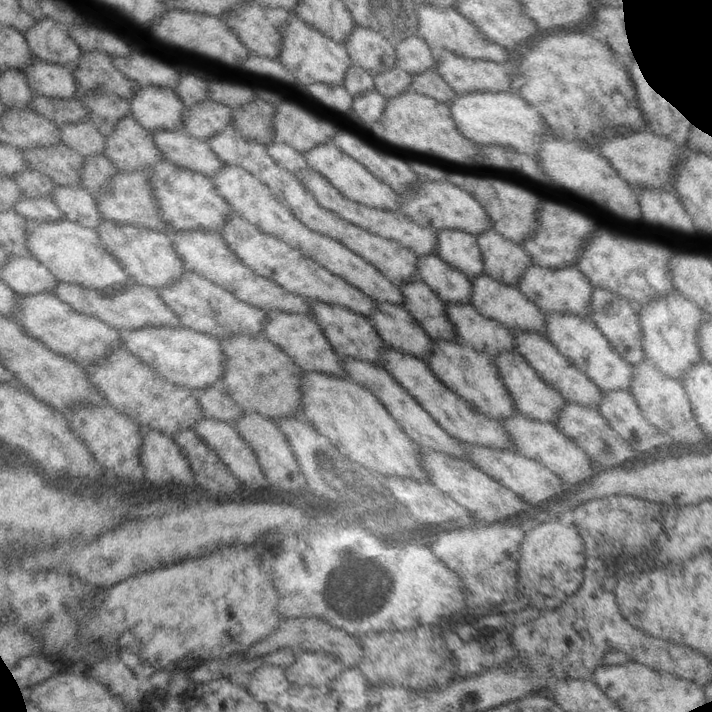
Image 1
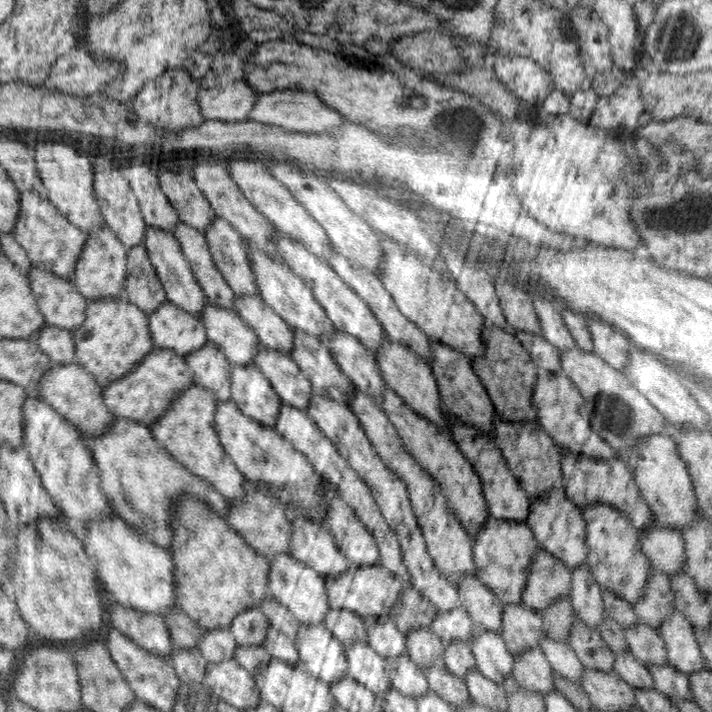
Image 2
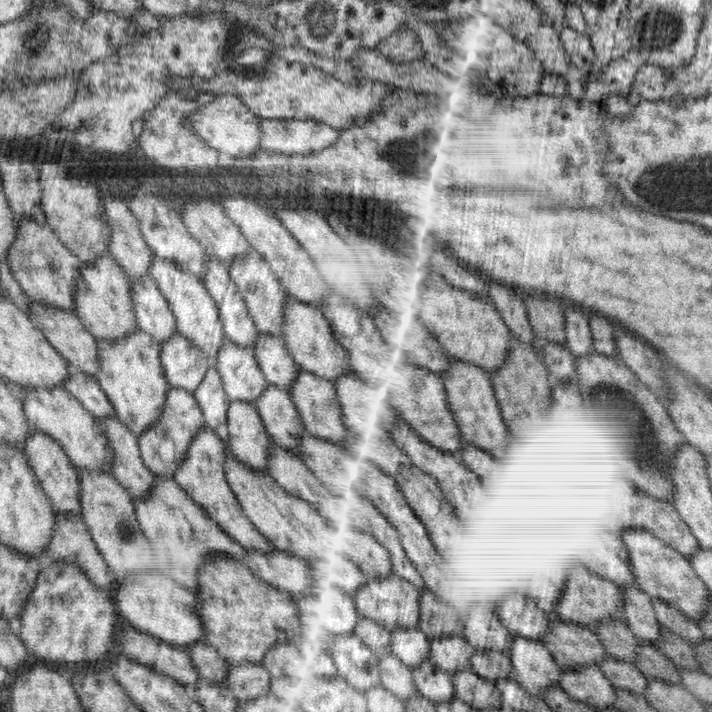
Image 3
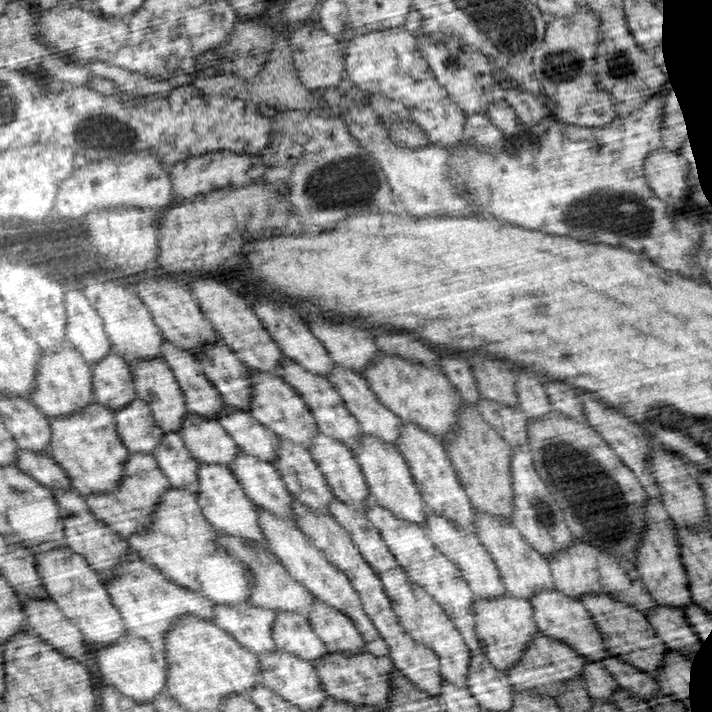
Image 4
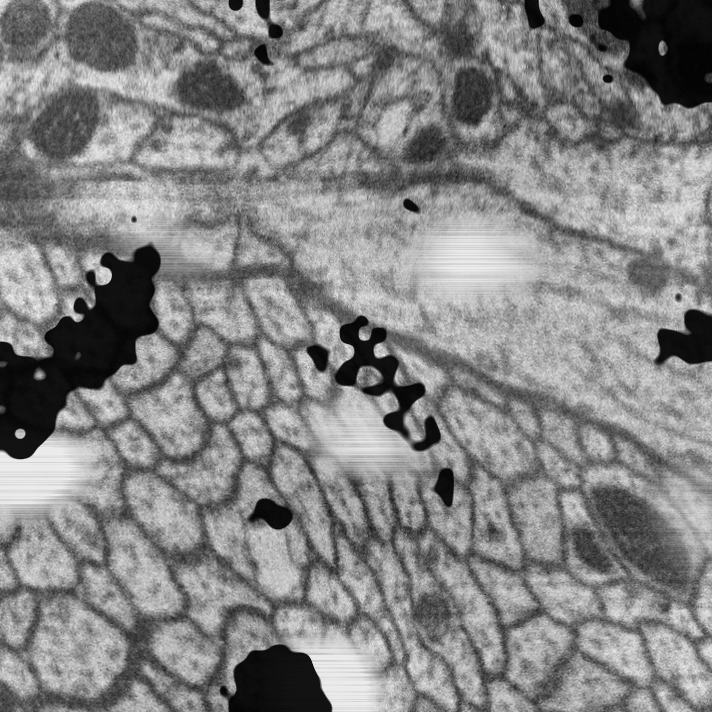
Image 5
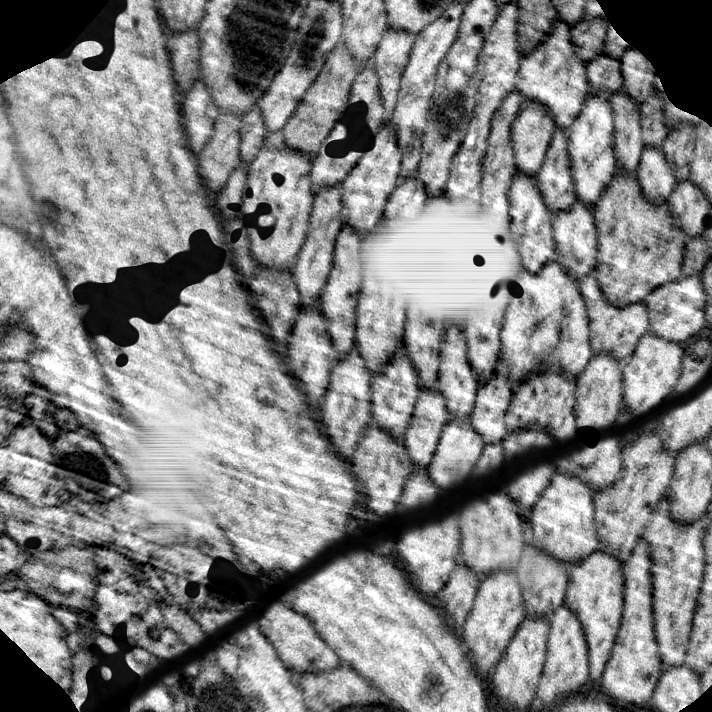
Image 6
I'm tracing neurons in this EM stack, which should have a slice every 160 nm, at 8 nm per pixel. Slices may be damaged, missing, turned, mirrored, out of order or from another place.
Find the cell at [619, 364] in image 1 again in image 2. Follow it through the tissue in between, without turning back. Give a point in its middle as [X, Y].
[164, 251]

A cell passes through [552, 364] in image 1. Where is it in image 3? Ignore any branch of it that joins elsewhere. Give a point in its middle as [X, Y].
[237, 325]

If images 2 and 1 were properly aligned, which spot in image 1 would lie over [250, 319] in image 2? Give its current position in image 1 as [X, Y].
[462, 314]

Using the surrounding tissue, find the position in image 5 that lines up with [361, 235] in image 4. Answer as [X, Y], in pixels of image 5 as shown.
[413, 218]

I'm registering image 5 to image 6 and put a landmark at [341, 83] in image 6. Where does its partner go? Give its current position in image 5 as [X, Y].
[556, 567]

